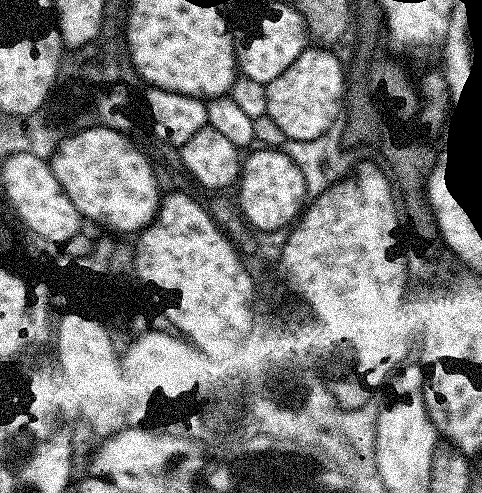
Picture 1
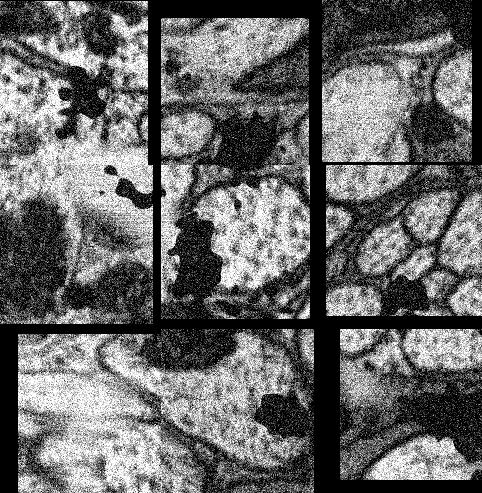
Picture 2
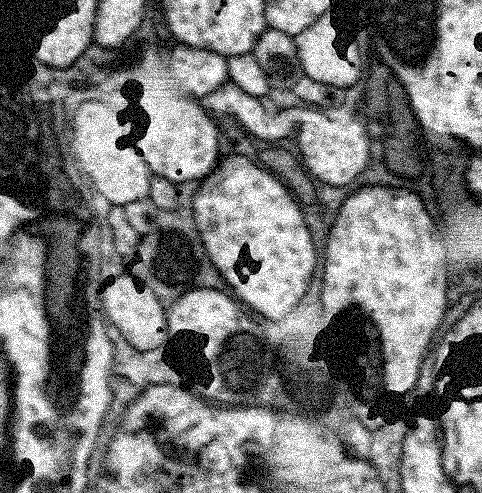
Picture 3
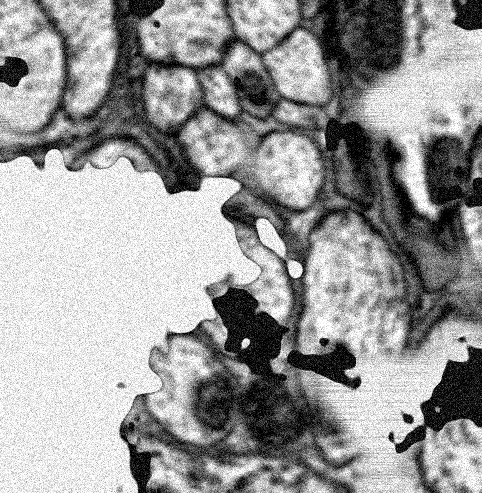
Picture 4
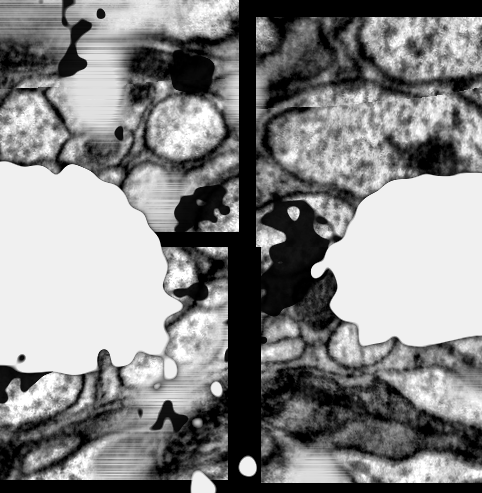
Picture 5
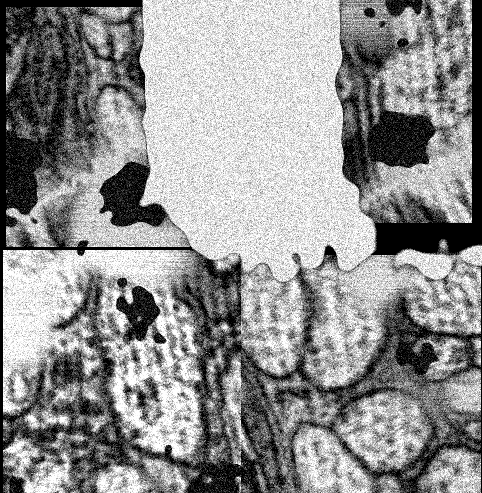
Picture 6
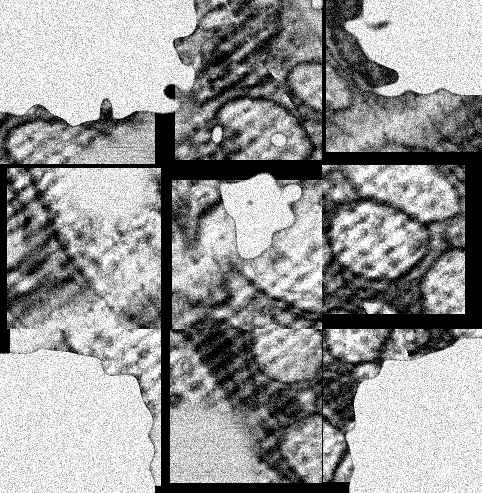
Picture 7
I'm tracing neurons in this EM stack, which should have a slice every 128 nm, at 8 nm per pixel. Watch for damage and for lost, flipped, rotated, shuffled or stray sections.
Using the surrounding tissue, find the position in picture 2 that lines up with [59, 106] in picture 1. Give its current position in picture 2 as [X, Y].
[444, 123]

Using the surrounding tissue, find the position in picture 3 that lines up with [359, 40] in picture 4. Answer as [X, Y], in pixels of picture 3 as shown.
[395, 31]

